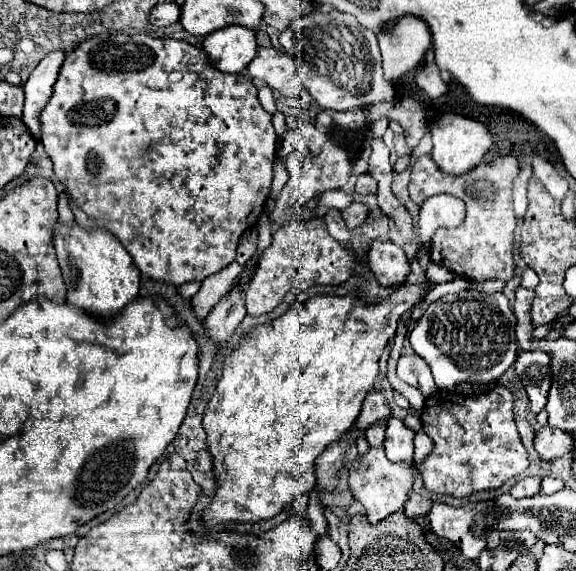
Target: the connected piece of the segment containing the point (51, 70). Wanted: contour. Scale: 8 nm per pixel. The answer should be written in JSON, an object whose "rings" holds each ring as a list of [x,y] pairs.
{"rings":[[[53,51],[49,53],[29,75],[27,83],[23,83],[25,91],[25,107],[23,107],[23,117],[21,121],[27,125],[33,137],[41,137],[41,121],[39,115],[49,103],[53,95],[53,85],[59,75],[59,67],[65,59],[63,51]]]}

